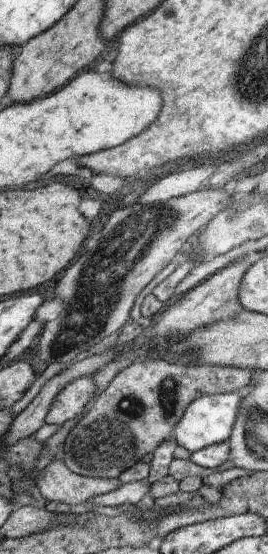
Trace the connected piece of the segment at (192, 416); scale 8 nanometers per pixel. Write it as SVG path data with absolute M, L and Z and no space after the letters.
M248 387L227 394L212 394L195 397L182 412L172 433L172 439L180 448L190 453L229 439L234 420L239 415L239 401Z

